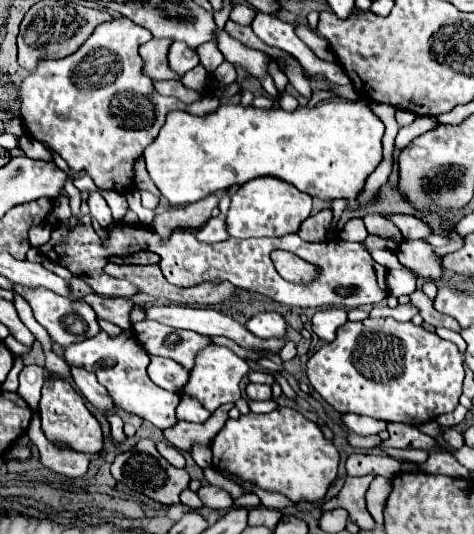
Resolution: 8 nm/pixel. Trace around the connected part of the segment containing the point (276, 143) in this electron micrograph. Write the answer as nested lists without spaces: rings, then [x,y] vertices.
[[[327,101],[327,103],[321,103],[321,105],[317,105],[317,107],[307,107],[307,105],[303,107],[303,105],[299,105],[295,111],[283,111],[283,109],[277,107],[277,105],[273,105],[271,109],[253,109],[253,107],[243,107],[241,103],[223,103],[221,109],[209,113],[209,115],[205,115],[205,117],[195,117],[195,115],[191,115],[191,113],[185,113],[185,111],[173,111],[173,113],[169,113],[165,125],[163,125],[161,131],[159,131],[159,137],[157,137],[151,145],[145,147],[143,157],[145,157],[145,163],[147,163],[147,171],[149,171],[151,181],[157,185],[157,189],[161,191],[161,195],[169,199],[169,203],[171,203],[173,207],[183,207],[183,205],[195,203],[195,201],[199,201],[199,199],[205,199],[207,195],[213,195],[213,193],[217,193],[217,191],[225,191],[225,189],[231,189],[231,187],[235,187],[235,185],[241,187],[241,185],[245,185],[247,181],[251,181],[251,179],[255,179],[255,177],[269,177],[269,175],[271,175],[271,177],[277,177],[277,179],[281,179],[281,181],[285,181],[285,183],[297,187],[299,191],[303,191],[303,193],[307,193],[307,195],[311,195],[311,197],[321,199],[321,201],[327,203],[327,205],[331,205],[335,199],[345,199],[345,201],[347,201],[347,209],[349,209],[349,211],[357,211],[357,209],[375,205],[375,203],[377,203],[377,197],[379,197],[379,195],[373,195],[371,199],[367,199],[367,201],[363,201],[363,203],[359,201],[359,197],[361,197],[361,193],[363,193],[363,189],[365,189],[367,177],[369,177],[369,175],[375,171],[375,167],[381,163],[381,137],[383,137],[383,131],[385,131],[383,123],[379,121],[377,115],[371,113],[371,109],[369,109],[369,105],[367,105],[365,101],[357,101],[357,103],[349,103],[349,101]]]

